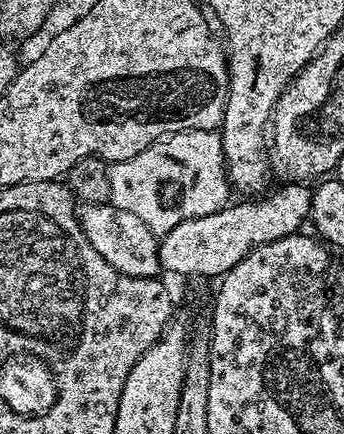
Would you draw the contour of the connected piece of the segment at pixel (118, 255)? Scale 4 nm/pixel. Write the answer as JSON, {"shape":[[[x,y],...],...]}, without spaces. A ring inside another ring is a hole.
{"shape":[[[89,203],[82,208],[79,215],[79,223],[83,227],[85,237],[121,273],[129,277],[146,279],[148,281],[156,278],[155,274],[160,274],[159,266],[159,239],[141,217],[136,217],[134,213],[128,213],[125,209],[117,209],[112,203]]]}

